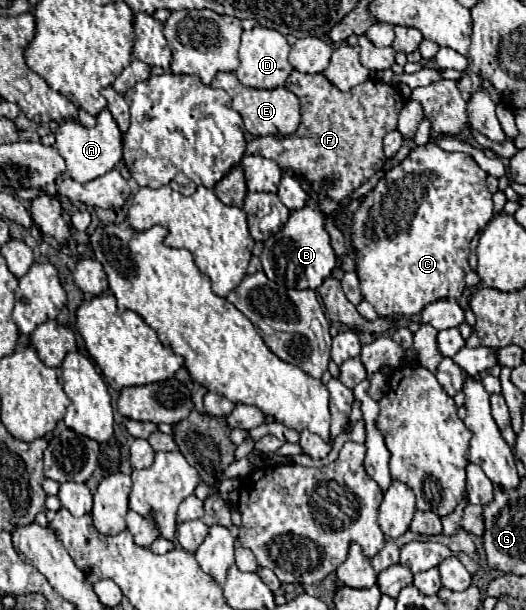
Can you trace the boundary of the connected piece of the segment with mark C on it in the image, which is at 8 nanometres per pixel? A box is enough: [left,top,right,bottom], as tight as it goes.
[352,144,494,316]

